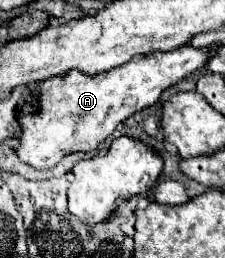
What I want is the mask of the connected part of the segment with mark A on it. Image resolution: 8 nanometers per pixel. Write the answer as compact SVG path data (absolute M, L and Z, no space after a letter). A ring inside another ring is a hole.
M184 45L168 53L134 57L126 65L114 67L106 73L84 75L74 69L64 77L52 77L42 81L38 85L40 113L20 113L18 117L22 125L20 145L16 149L18 157L36 169L46 169L54 167L64 155L70 155L74 151L94 151L100 143L106 141L108 135L112 135L112 131L122 121L126 121L136 111L154 105L164 89L204 67L208 57L208 49Z

